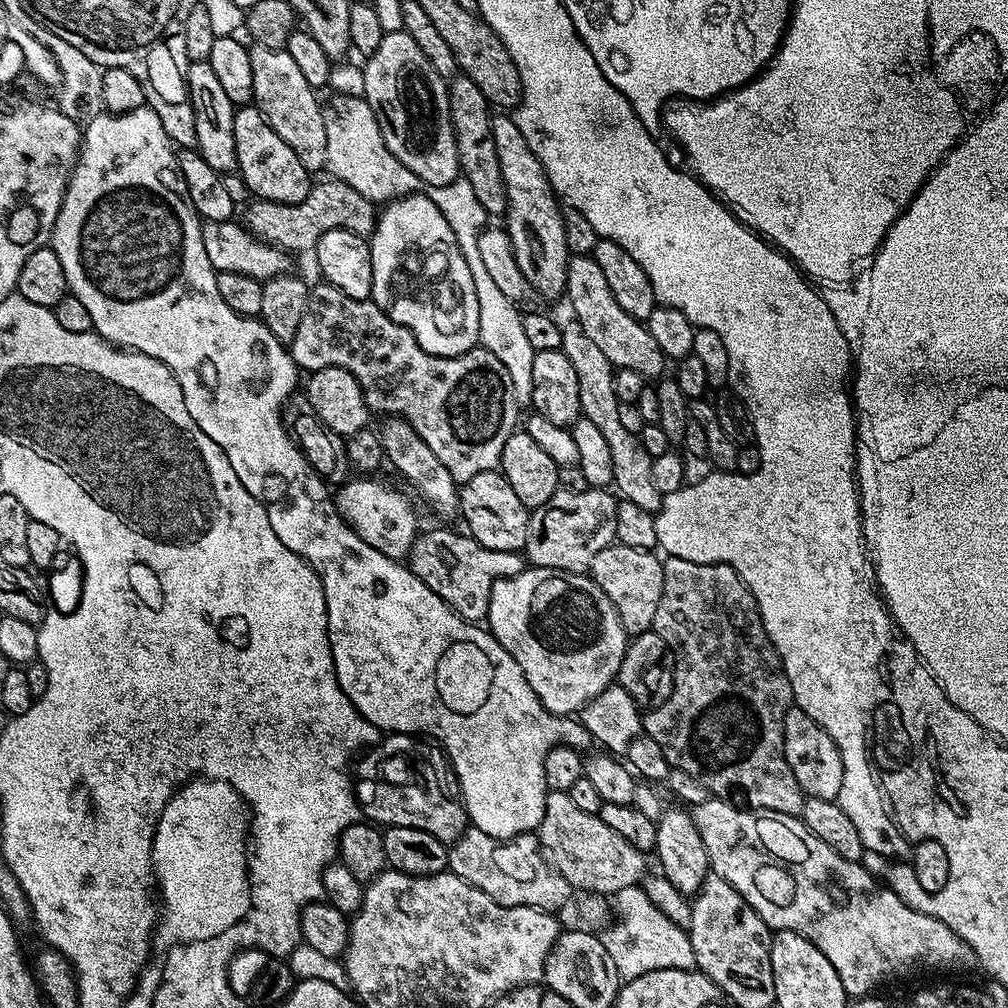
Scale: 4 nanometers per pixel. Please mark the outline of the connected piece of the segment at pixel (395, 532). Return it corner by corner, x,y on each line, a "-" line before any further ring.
352,478
341,483
337,487
340,489
334,492
336,509
346,526
350,526
366,546
374,546
374,550
386,554
386,558
403,561
412,551
412,543
418,535
416,512
398,489
376,479
380,478

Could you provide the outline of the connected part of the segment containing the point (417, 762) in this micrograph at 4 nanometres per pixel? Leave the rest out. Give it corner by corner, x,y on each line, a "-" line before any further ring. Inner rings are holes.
388,734
379,747
369,752
372,753
360,765
355,765
354,787
360,811
371,823
389,828
410,826
414,830
426,830
426,834
434,834
434,838
449,846
466,831
470,824
468,811
464,809
456,774
445,749
412,734

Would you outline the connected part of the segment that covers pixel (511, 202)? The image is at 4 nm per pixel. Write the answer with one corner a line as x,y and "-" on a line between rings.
493,115
492,133
494,150
498,150
498,166
502,166
502,180
508,199
506,231
514,246
518,270
522,270
533,293
541,292
544,296
561,295
564,292
570,259
561,201
552,189
552,180
546,174
542,162
538,162
534,150
526,146
526,138
522,138
522,130
518,130
511,115

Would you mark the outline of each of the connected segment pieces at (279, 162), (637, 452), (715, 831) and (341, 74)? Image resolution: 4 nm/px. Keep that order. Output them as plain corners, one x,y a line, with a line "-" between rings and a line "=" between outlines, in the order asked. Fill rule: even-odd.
255,106
237,107
234,114
234,150
238,175
243,178
253,197
276,203
298,203
307,196
312,188
313,177
298,162
294,150
270,130
270,122
262,118
=
565,323
563,329
560,351
566,354
566,358
570,358
574,366
574,374
578,374
578,398
583,419
594,422
594,426
598,426
598,431
610,445
610,458
614,461
612,484
615,491
623,499
634,502
634,506
642,506
642,510
655,514
660,509
662,497
650,478
652,456
646,454
639,435
626,430
618,419
620,399
614,394
612,363
606,358
606,354
602,354
602,349
586,335
586,330
582,330
580,324
=
709,798
691,809
698,834
702,834
702,846
706,846
709,869
715,875
726,878
742,898
776,932
797,932
806,937
826,958
830,966
838,970
842,986
849,997
859,998
877,991
883,980
904,976
915,968
964,968
973,963
974,957
966,940
950,930
946,922
915,912
894,890
887,888
875,876
871,876
863,863
834,854
822,838
814,838
806,830
799,816
778,814
770,810
749,810
728,803
727,800
=
340,62
333,65
327,85
338,95
323,105
323,121
326,123
327,150
325,171
336,180
352,186
366,199
375,204
385,204
419,191
420,179
394,154
382,138
374,112
363,98
365,74
361,65
-
329,171
329,172
328,172

